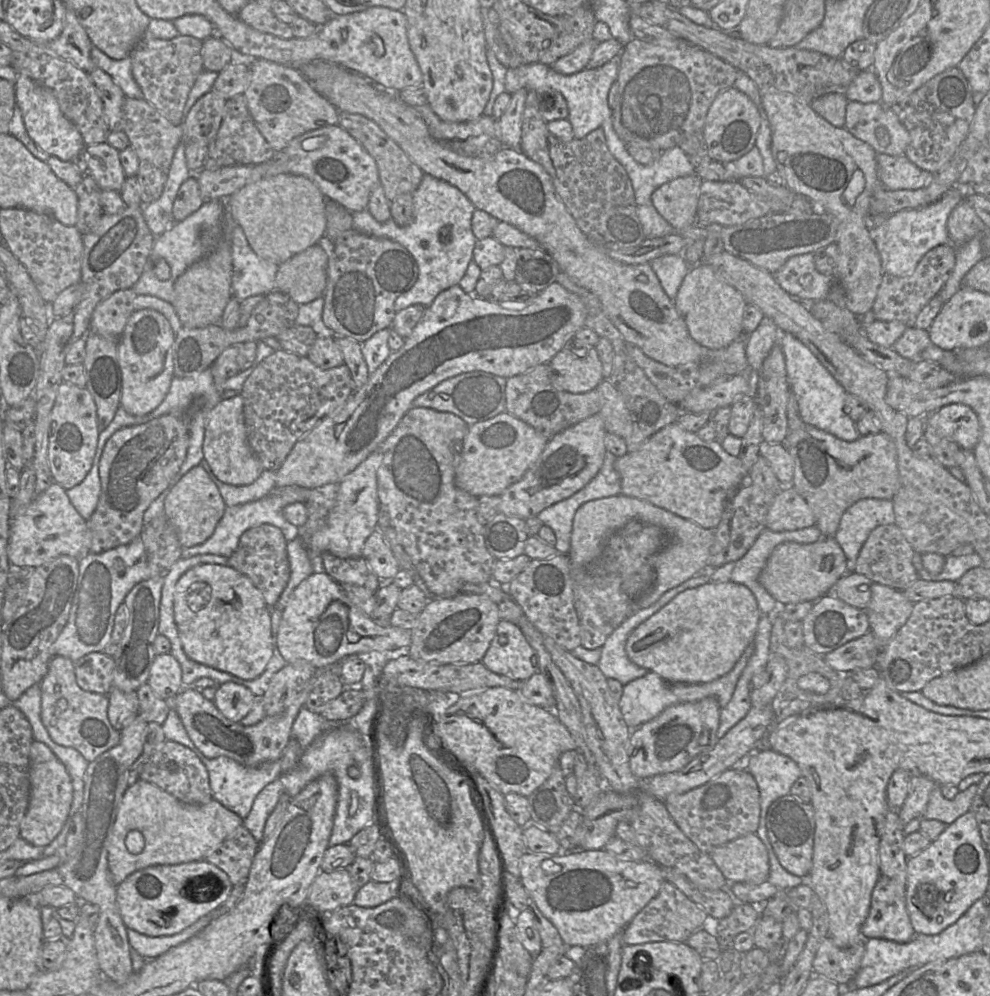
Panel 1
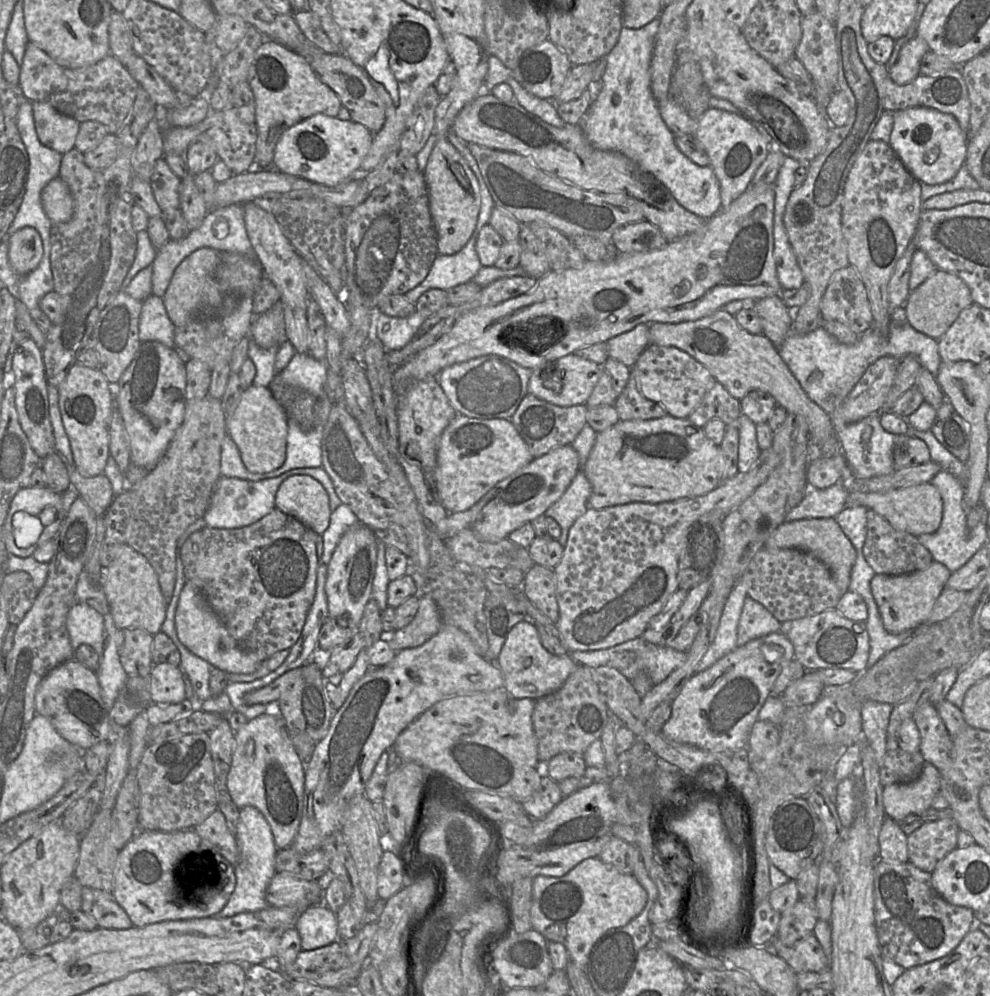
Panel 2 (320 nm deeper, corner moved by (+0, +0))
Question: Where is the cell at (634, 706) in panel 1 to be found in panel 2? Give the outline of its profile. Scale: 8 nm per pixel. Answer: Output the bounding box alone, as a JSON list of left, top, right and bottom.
[695,580,746,673]

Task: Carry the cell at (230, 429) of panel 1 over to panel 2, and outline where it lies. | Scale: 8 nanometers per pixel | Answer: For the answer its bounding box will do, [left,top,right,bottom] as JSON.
[226,385,288,473]

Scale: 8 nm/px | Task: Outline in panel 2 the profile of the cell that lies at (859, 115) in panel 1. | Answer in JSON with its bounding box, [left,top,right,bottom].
[889,107,969,185]

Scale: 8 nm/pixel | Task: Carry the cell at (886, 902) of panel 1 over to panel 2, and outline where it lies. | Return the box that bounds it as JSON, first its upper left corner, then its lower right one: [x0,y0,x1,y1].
[874,861,974,970]

